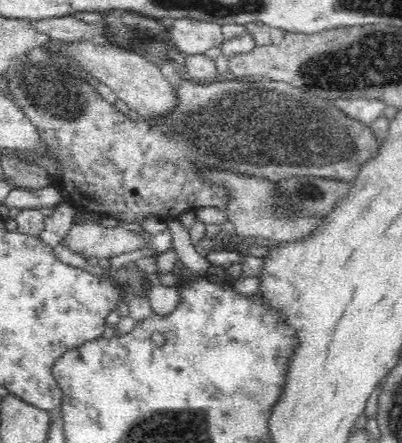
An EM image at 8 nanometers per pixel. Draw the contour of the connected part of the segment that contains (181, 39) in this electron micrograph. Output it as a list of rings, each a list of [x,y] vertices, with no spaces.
[[[178,18],[170,26],[171,44],[185,56],[203,54],[224,42],[220,28],[215,22]]]

